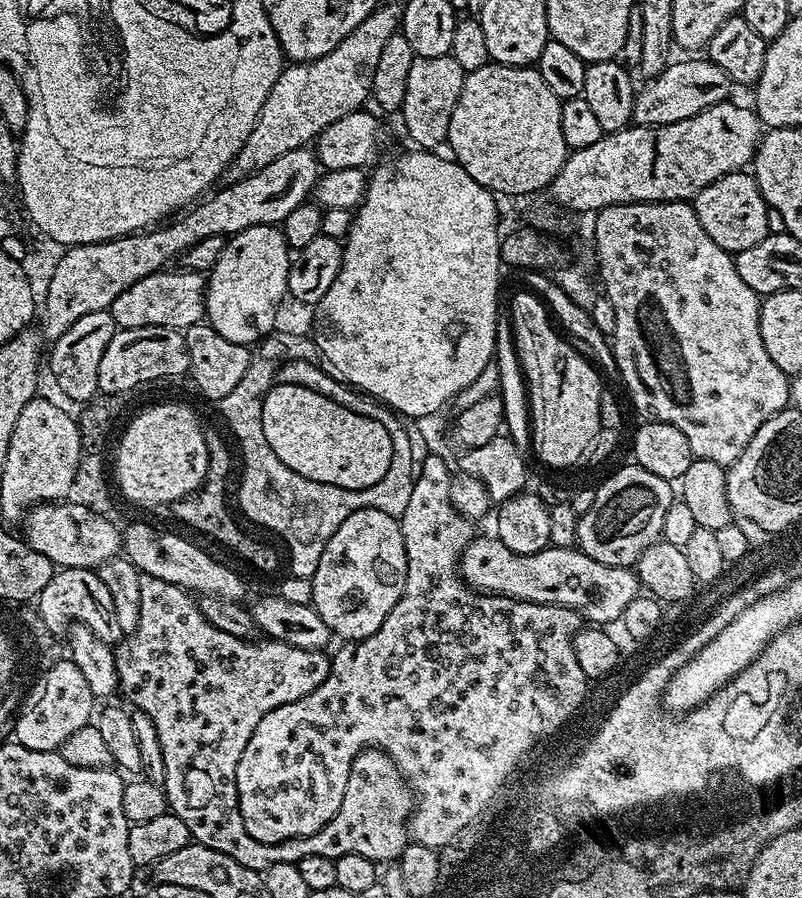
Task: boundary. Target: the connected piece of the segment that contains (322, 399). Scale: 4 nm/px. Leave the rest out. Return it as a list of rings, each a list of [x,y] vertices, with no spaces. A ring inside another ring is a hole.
[[[273,384],[262,402],[262,430],[266,434],[266,442],[270,442],[270,450],[274,450],[274,454],[278,454],[290,470],[314,482],[326,482],[330,486],[342,486],[354,492],[377,483],[390,468],[391,438],[386,426],[374,418],[354,414],[354,410],[346,410],[346,406],[335,404],[327,394],[306,390],[306,386]]]

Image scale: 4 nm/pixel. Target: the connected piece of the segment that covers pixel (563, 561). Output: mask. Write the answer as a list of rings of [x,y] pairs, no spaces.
[[[477,535],[467,546],[459,562],[460,575],[470,588],[493,596],[509,596],[529,604],[560,604],[573,608],[592,626],[612,626],[623,617],[626,606],[641,591],[632,568],[606,566],[581,552],[579,547],[549,546],[534,554],[514,554],[495,535]]]

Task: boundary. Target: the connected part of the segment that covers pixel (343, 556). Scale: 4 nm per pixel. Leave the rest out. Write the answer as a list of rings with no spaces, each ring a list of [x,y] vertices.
[[[358,509],[349,514],[333,536],[325,544],[318,568],[311,578],[311,605],[326,622],[326,626],[344,642],[359,642],[364,640],[382,622],[386,622],[386,614],[394,610],[402,590],[406,586],[407,556],[406,546],[403,545],[400,521],[394,517],[374,509]]]

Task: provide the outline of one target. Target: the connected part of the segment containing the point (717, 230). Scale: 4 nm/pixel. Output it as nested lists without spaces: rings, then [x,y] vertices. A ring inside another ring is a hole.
[[[751,171],[731,172],[714,182],[695,196],[691,201],[693,210],[698,214],[698,222],[702,222],[702,230],[722,246],[722,250],[733,254],[742,250],[750,250],[750,246],[758,246],[762,238],[770,235],[768,203],[758,190],[758,182]]]

